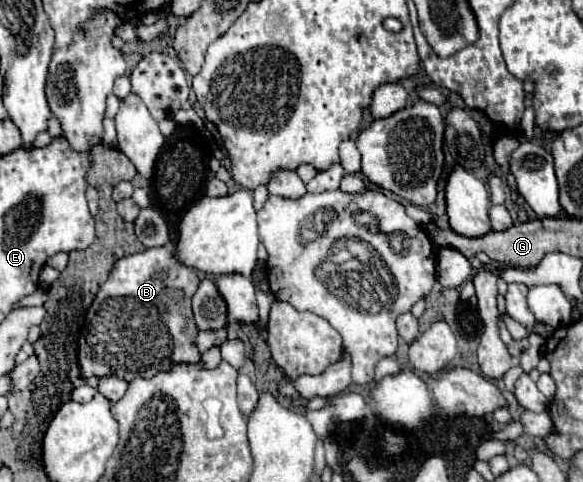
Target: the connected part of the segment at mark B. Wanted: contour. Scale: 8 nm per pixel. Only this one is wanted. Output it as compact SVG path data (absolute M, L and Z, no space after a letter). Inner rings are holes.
M149 248L141 254L119 258L107 278L107 282L97 292L85 320L87 320L87 336L85 332L79 338L79 368L81 378L89 380L91 376L107 378L107 376L119 376L125 382L131 382L135 378L151 378L157 372L169 372L173 364L197 364L201 360L201 354L197 350L195 338L197 338L197 324L191 312L191 298L199 288L199 276L191 270L179 264L175 260L173 250L163 248ZM165 330L169 330L171 346L165 348Z

